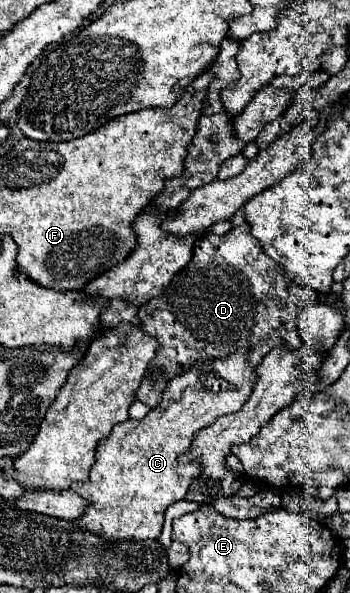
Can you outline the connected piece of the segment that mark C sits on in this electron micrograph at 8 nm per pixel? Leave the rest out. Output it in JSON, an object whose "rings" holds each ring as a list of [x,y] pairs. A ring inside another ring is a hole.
{"rings":[[[235,351],[223,361],[207,361],[207,365],[191,369],[185,377],[173,377],[167,383],[159,407],[151,409],[151,413],[139,421],[127,419],[115,425],[111,435],[99,441],[89,481],[73,487],[73,491],[87,501],[85,513],[73,519],[75,527],[95,533],[107,543],[157,539],[163,527],[165,509],[183,499],[191,481],[199,475],[197,461],[187,465],[179,461],[179,457],[189,451],[193,437],[201,429],[215,423],[217,417],[241,409],[255,381],[257,373],[247,365],[247,353],[243,351]],[[203,369],[215,369],[215,373],[233,383],[235,389],[221,393],[203,389],[203,385],[199,385],[199,373],[203,373]]]}

